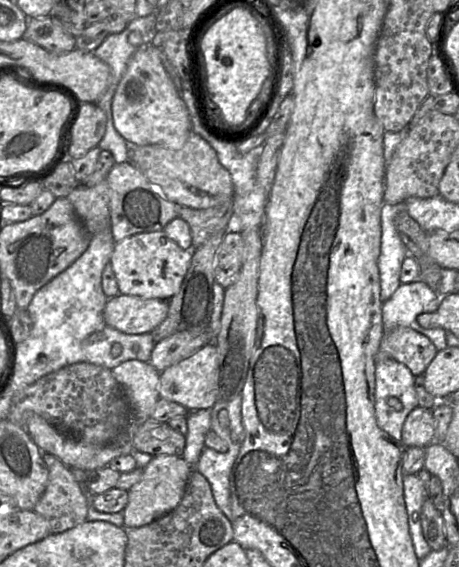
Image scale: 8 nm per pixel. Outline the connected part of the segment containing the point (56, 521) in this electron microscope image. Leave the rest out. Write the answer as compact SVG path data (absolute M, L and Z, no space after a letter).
M43 453L49 477L46 489L34 507L51 526L52 534L87 521L87 500L71 469L50 453Z

